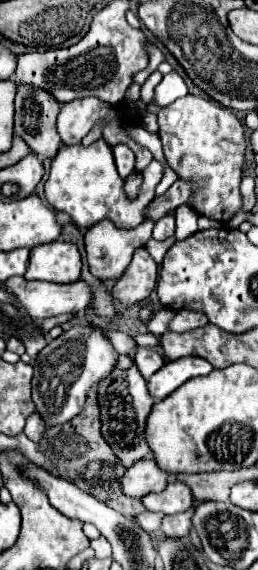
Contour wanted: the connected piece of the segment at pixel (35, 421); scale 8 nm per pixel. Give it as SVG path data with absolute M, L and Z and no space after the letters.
M32 413L30 419L26 419L26 429L24 429L24 433L28 435L28 439L38 441L38 439L42 437L44 429L46 429L46 425L42 423L42 417L40 417L38 413Z

